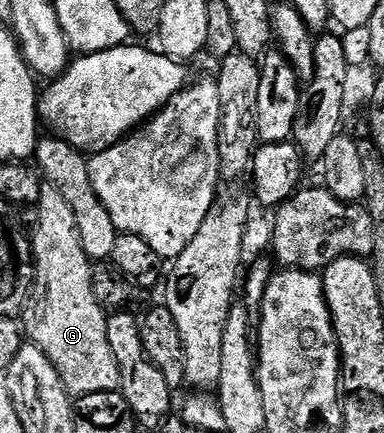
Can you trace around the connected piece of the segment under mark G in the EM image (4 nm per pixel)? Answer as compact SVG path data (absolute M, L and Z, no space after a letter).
M43 182L40 189L40 201L36 205L38 220L32 231L34 248L34 283L30 286L30 295L26 306L22 308L20 322L29 342L35 343L52 361L56 373L60 373L60 381L64 389L72 397L88 393L108 393L120 388L120 369L116 365L116 357L112 354L112 345L108 345L108 318L98 298L92 293L92 261L84 253L84 245L80 245L80 233L76 229L76 217L68 206L68 201L51 183Z

